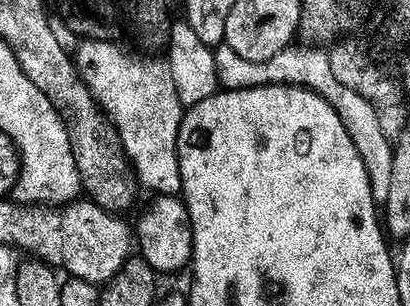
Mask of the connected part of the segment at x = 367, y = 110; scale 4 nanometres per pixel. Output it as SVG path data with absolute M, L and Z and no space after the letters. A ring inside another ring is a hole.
M292 46L285 51L284 61L286 60L286 78L287 85L299 85L315 91L322 95L331 107L337 112L343 126L350 132L350 138L358 148L359 155L362 156L362 162L366 166L367 175L371 180L371 194L374 196L374 202L377 206L384 206L388 202L389 191L391 189L392 162L394 158L393 145L384 136L382 127L378 121L376 110L360 94L356 93L347 85L340 84L337 77L332 75L330 66L330 53L325 49L308 50Z

